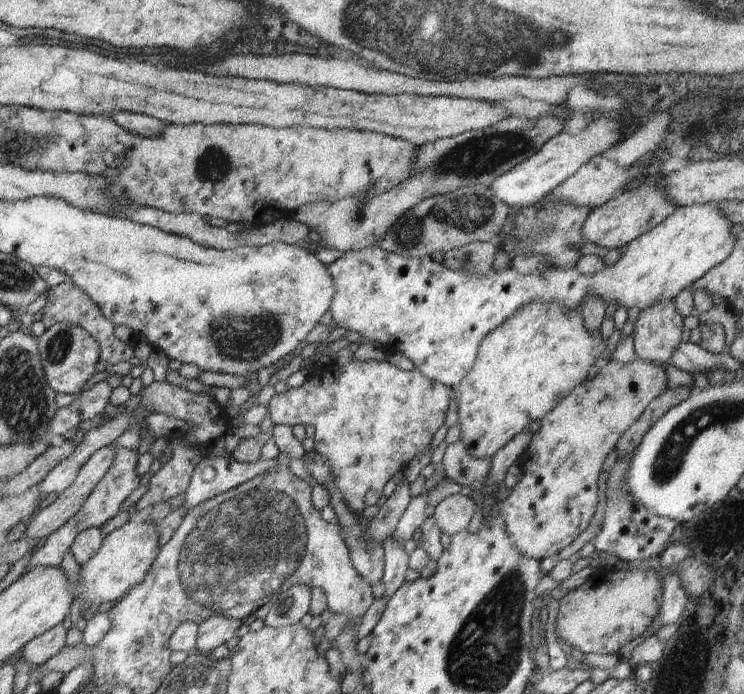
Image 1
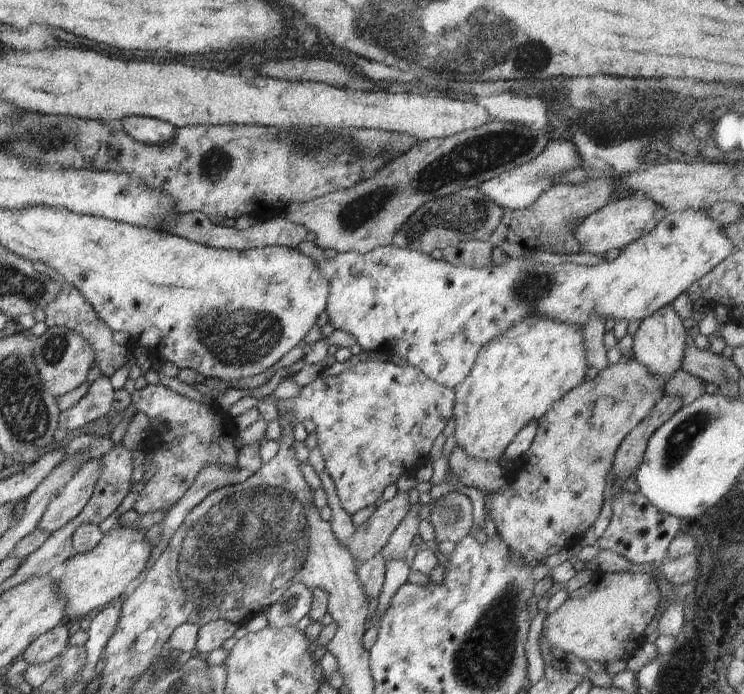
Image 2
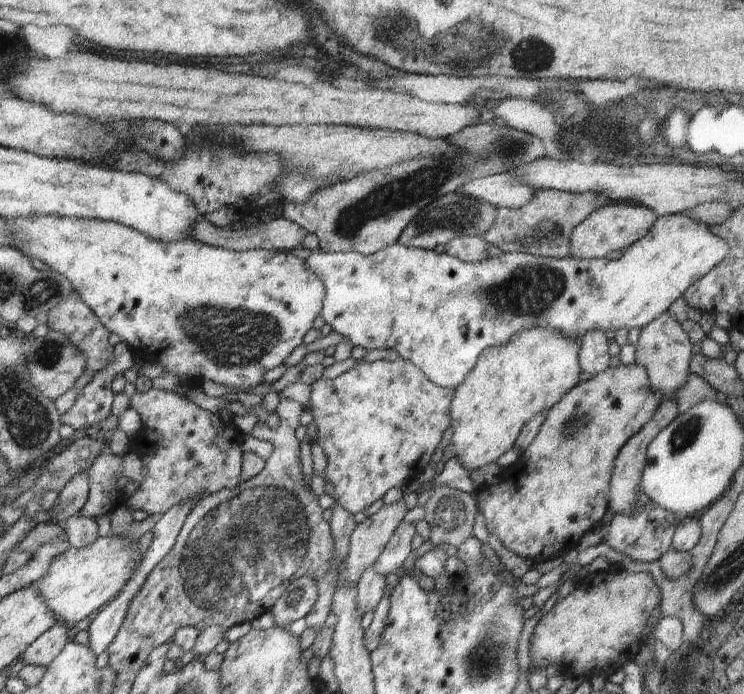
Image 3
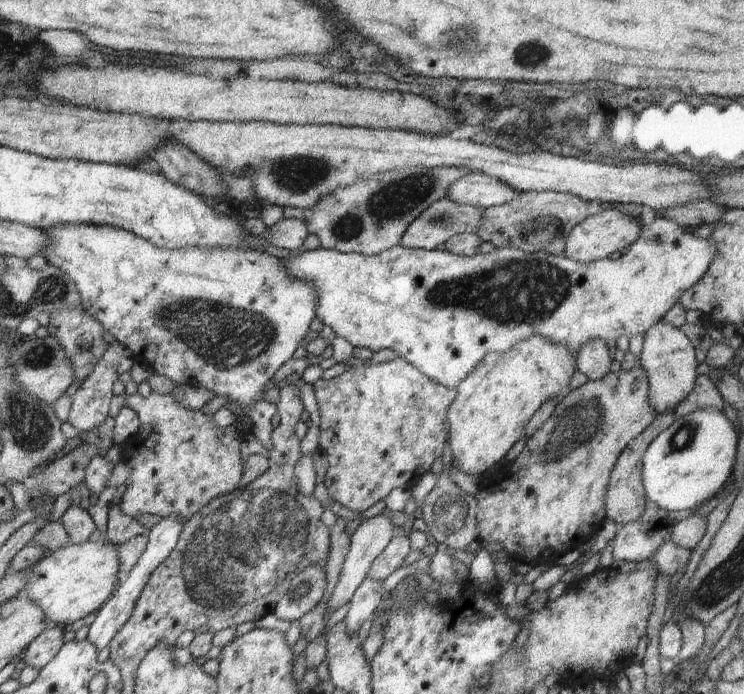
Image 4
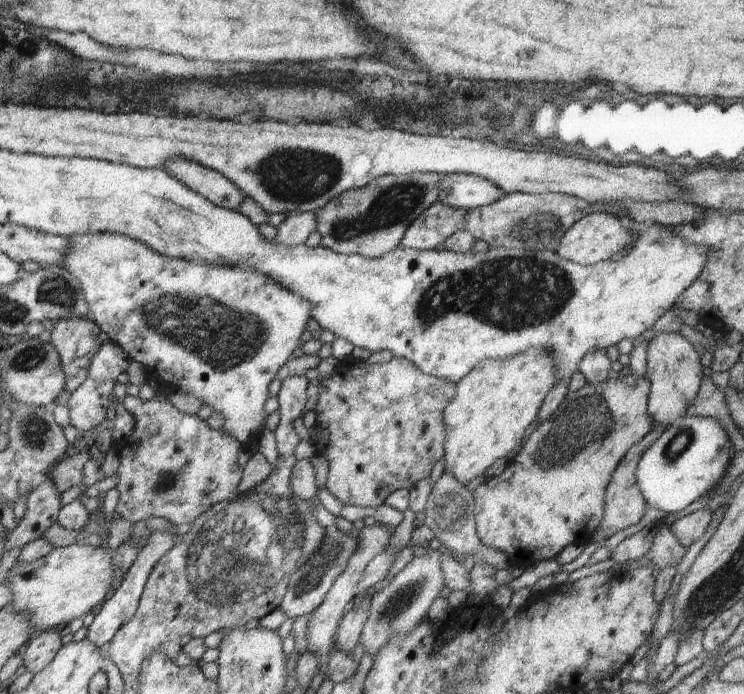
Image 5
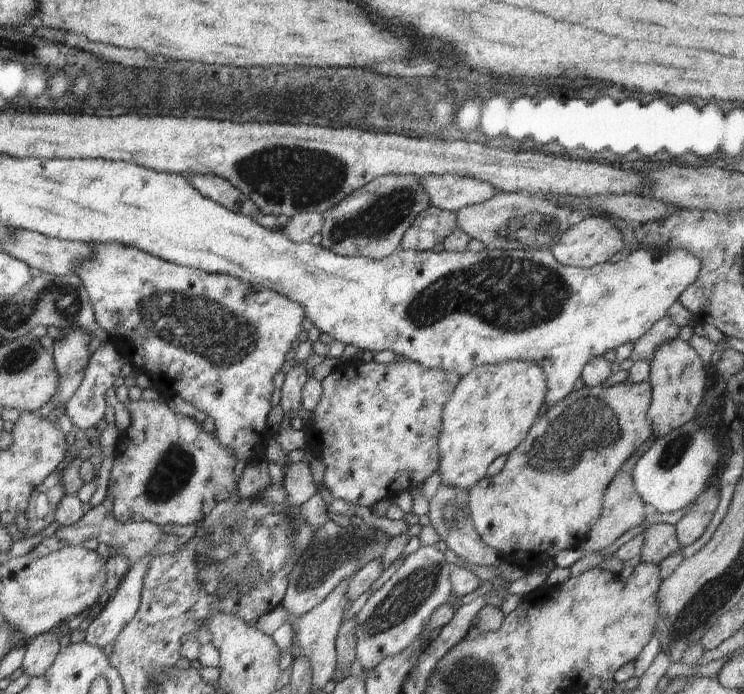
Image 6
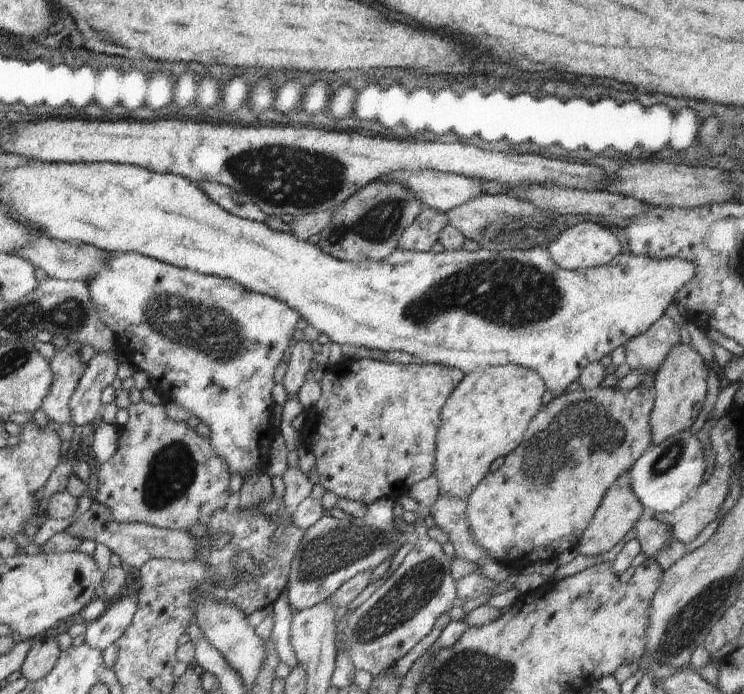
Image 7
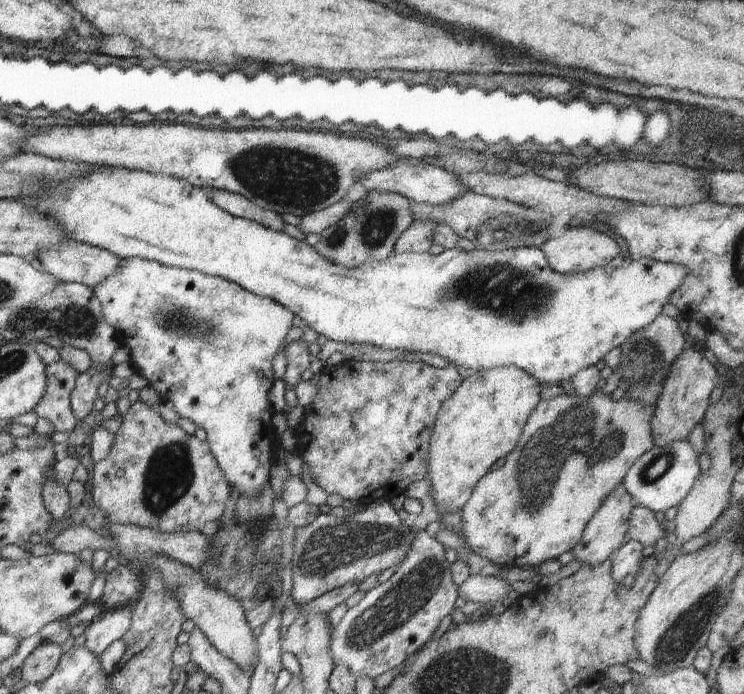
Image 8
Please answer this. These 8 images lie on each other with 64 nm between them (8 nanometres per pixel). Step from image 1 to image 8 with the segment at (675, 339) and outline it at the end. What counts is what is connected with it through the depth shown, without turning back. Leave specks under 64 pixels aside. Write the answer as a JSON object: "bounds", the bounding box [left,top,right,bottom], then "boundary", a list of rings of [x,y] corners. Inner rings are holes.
{"bounds":[651,346,725,447],"boundary":[[[690,346],[684,348],[671,362],[651,418],[654,446],[663,447],[678,439],[688,439],[694,426],[705,417],[709,406],[708,398],[714,385],[717,380],[725,378],[716,372],[716,368],[706,357],[700,350]]]}

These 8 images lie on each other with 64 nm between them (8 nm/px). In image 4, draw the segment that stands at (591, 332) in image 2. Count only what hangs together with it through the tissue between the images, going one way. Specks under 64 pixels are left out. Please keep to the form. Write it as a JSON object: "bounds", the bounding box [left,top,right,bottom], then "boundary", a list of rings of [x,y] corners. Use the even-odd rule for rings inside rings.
{"bounds":[576,339,612,380],"boundary":[[[590,339],[580,347],[576,357],[576,368],[589,380],[598,380],[610,372],[612,359],[602,339]]]}

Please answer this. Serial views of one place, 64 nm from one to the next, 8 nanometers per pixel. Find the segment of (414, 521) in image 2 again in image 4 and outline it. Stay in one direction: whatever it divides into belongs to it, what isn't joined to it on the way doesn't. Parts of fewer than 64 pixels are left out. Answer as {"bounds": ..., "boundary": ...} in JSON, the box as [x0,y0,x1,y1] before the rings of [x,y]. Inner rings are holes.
{"bounds":[367,528,411,581],"boundary":[[[395,528],[392,540],[371,564],[367,576],[375,581],[384,581],[394,570],[398,570],[411,551],[409,535],[410,532]]]}

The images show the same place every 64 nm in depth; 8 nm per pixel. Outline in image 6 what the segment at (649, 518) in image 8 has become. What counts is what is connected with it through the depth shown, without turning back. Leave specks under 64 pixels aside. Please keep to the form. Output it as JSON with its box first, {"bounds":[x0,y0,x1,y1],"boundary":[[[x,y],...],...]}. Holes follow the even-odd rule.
{"bounds":[640,524,680,565],"boundary":[[[653,524],[642,533],[645,541],[640,554],[641,563],[658,565],[666,556],[680,549],[674,525]]]}

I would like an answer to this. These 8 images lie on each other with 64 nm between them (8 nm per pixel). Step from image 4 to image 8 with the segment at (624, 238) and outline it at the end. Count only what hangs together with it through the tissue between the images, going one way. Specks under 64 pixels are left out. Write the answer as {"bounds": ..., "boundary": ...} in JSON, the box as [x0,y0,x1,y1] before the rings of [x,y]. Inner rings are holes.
{"bounds":[542,227,620,274],"boundary":[[[569,227],[562,236],[557,238],[548,238],[542,244],[542,252],[546,255],[548,264],[556,271],[562,274],[576,274],[586,272],[596,267],[605,267],[620,255],[620,247],[614,238],[592,229],[591,227]]]}

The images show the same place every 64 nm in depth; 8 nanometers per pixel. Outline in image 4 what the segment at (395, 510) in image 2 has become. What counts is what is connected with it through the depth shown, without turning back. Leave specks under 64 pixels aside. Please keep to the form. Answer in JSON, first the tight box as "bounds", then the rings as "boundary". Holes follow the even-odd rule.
{"bounds":[327,513,396,621],"boundary":[[[379,513],[369,519],[363,520],[361,524],[356,528],[355,532],[351,534],[351,543],[349,551],[345,556],[345,561],[337,582],[334,592],[330,597],[328,606],[329,612],[327,613],[327,621],[337,608],[344,606],[356,592],[356,589],[363,583],[363,580],[367,577],[371,564],[382,554],[382,551],[386,548],[386,545],[392,540],[393,530],[396,527],[392,523],[392,518],[385,513]]]}

